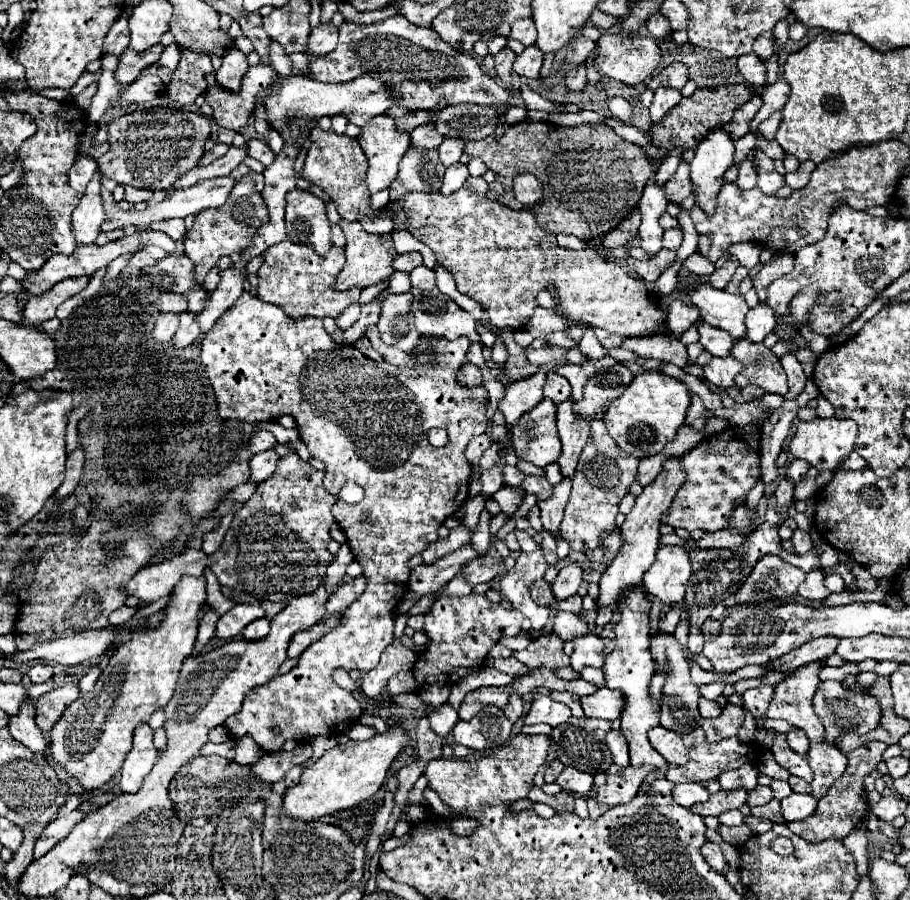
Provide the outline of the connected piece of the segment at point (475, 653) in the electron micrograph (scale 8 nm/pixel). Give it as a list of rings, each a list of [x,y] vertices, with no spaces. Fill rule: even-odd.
[[[464,595],[464,597],[440,597],[434,601],[432,609],[426,613],[424,619],[424,633],[428,637],[428,647],[418,655],[418,661],[412,669],[412,675],[416,677],[418,689],[422,689],[424,685],[434,685],[434,683],[446,683],[450,681],[450,685],[458,683],[462,677],[478,671],[484,665],[484,659],[488,655],[488,651],[502,639],[508,635],[518,635],[522,631],[522,613],[514,611],[514,609],[504,609],[500,603],[492,603],[486,595]]]

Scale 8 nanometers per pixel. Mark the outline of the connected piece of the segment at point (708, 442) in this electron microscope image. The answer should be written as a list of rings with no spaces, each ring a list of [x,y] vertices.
[[[772,409],[762,411],[756,423],[750,423],[746,427],[734,427],[708,435],[704,441],[700,441],[690,453],[682,455],[682,465],[688,473],[686,485],[678,491],[678,497],[674,497],[670,509],[662,515],[662,523],[686,531],[702,529],[706,533],[722,531],[730,527],[734,509],[748,497],[748,491],[756,485],[760,479],[760,427],[770,417]]]

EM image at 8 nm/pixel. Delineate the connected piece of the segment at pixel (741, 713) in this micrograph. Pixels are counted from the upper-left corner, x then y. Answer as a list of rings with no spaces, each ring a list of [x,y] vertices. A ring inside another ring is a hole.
[[[728,703],[722,709],[720,717],[716,717],[716,719],[700,719],[700,727],[706,733],[706,741],[714,743],[714,741],[720,741],[720,739],[726,739],[726,737],[734,737],[738,733],[738,729],[742,727],[744,717],[746,717],[744,707]]]

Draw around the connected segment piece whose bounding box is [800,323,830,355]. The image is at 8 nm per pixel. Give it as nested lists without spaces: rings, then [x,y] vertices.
[[[802,323],[800,331],[802,331],[802,335],[806,335],[806,341],[810,343],[810,349],[812,349],[816,355],[822,355],[822,353],[830,347],[828,339],[826,339],[826,337],[822,337],[822,335],[810,333],[810,329],[808,329],[808,325],[806,325],[806,323]]]

